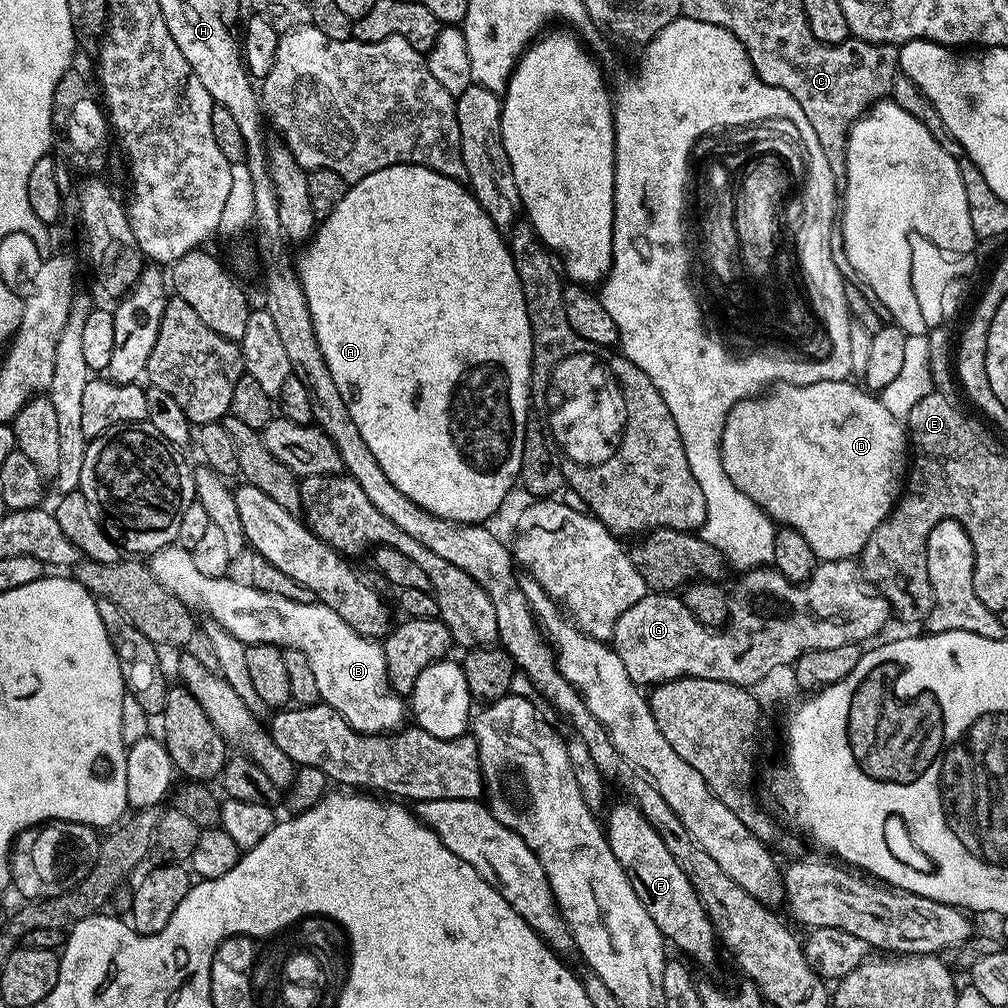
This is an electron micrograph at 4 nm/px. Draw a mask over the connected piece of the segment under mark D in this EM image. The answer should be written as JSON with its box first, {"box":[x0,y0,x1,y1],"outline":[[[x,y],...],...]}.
{"box":[720,379,910,562],"outline":[[[851,379],[819,380],[813,384],[781,382],[769,387],[763,394],[740,400],[728,411],[720,439],[722,466],[726,470],[730,482],[734,482],[734,486],[738,486],[738,490],[742,490],[742,494],[749,496],[767,516],[772,517],[777,525],[798,530],[798,534],[802,534],[806,538],[806,542],[810,542],[810,550],[814,550],[817,561],[820,562],[851,560],[859,557],[860,553],[864,551],[870,534],[874,534],[877,526],[892,513],[892,507],[900,498],[906,479],[906,469],[910,464],[910,441],[906,435],[905,425],[897,420],[894,414],[890,414],[890,410],[886,410],[879,395],[865,390],[859,383],[856,383],[857,385],[852,383]]]}

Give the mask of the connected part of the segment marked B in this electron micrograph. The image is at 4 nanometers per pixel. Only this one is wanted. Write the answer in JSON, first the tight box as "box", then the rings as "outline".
{"box":[147,544,406,734],"outline":[[[169,544],[168,547],[151,553],[147,561],[148,568],[174,598],[178,598],[187,608],[203,615],[209,620],[218,622],[234,638],[238,638],[244,645],[250,644],[274,644],[277,648],[297,648],[306,654],[306,662],[310,662],[310,671],[318,682],[318,694],[323,703],[329,704],[356,732],[375,732],[387,734],[397,731],[406,720],[406,700],[399,696],[390,686],[384,649],[373,637],[363,636],[354,631],[330,606],[322,603],[307,604],[306,602],[294,602],[282,594],[266,594],[266,590],[258,590],[252,584],[243,579],[232,580],[231,575],[219,576],[218,578],[206,578],[206,574],[200,573],[198,566],[194,566],[194,558],[191,551],[181,548],[179,544]]]}

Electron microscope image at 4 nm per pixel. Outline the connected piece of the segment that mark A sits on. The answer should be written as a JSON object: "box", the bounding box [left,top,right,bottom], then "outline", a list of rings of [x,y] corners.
{"box":[294,164,532,524],"outline":[[[399,164],[378,170],[374,174],[366,174],[366,178],[355,181],[349,187],[348,193],[334,206],[334,210],[329,216],[323,217],[316,225],[316,231],[312,233],[310,239],[303,245],[304,253],[295,261],[294,269],[296,277],[300,280],[300,286],[306,296],[310,318],[314,334],[318,340],[318,346],[322,352],[322,358],[326,360],[326,366],[330,370],[331,377],[334,378],[334,386],[338,386],[338,394],[342,394],[342,402],[346,402],[346,410],[350,410],[350,418],[354,418],[354,426],[358,426],[358,431],[362,433],[362,442],[370,446],[370,454],[374,454],[378,466],[382,466],[382,474],[410,498],[422,510],[434,514],[438,518],[453,520],[456,524],[484,524],[499,510],[504,504],[504,499],[520,478],[520,467],[522,466],[522,446],[524,445],[524,428],[530,419],[530,389],[532,386],[532,327],[530,318],[526,310],[526,298],[522,294],[522,282],[518,282],[518,270],[514,270],[514,258],[512,251],[508,248],[508,241],[505,233],[490,222],[490,214],[478,206],[478,202],[472,197],[471,191],[461,181],[454,178],[446,178],[429,168],[414,166],[413,164]]]}

